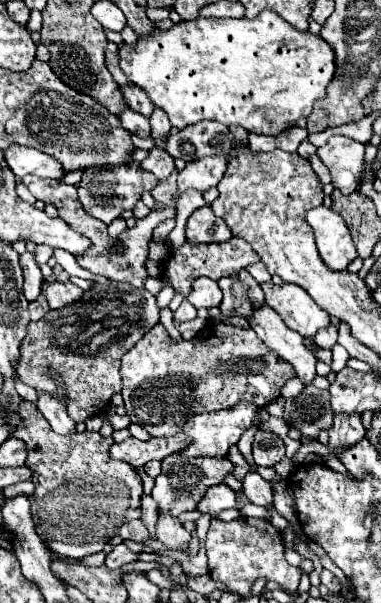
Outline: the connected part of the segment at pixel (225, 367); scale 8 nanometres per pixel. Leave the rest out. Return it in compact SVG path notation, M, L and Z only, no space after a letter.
M207 322L193 340L173 340L163 324L147 332L121 360L121 394L127 416L151 436L173 436L185 426L185 416L217 412L247 400L259 408L275 400L283 384L295 378L293 368L273 356L251 328Z

